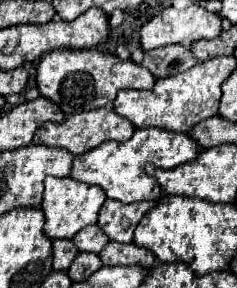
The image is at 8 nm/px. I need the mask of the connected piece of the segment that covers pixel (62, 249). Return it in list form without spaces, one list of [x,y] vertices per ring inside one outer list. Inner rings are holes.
[[[71,239],[53,241],[53,269],[57,269],[57,271],[69,269],[69,265],[77,257],[77,253],[79,253],[79,249],[75,247],[75,243]]]

